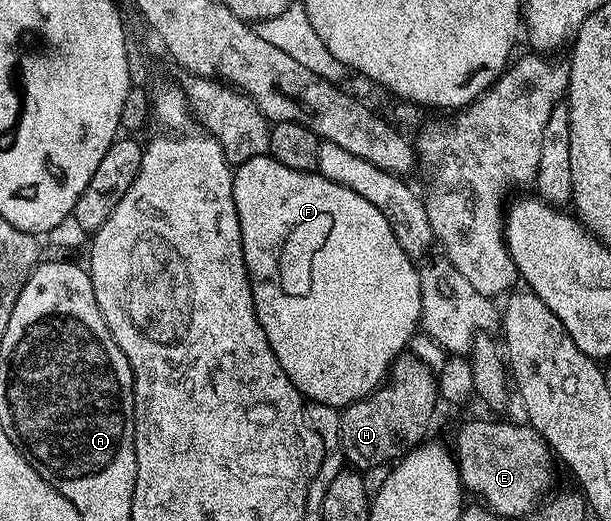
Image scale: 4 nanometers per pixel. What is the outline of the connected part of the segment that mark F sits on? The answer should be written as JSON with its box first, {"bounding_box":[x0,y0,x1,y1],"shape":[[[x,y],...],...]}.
{"bounding_box":[232,153,422,408],"shape":[[[269,153],[252,156],[252,160],[237,163],[234,170],[232,196],[236,204],[236,216],[240,220],[240,240],[244,248],[244,264],[250,277],[250,291],[254,301],[254,311],[260,320],[260,328],[264,328],[264,336],[268,336],[268,344],[272,352],[276,352],[276,360],[280,360],[280,368],[292,380],[299,394],[310,402],[328,404],[335,408],[345,408],[352,403],[374,393],[390,373],[390,363],[398,359],[399,354],[414,338],[414,329],[419,329],[422,313],[420,312],[420,276],[415,259],[409,258],[400,248],[400,240],[392,232],[392,224],[376,208],[376,204],[368,204],[364,196],[352,192],[352,188],[336,184],[322,174],[309,170],[288,168],[288,164],[280,164],[280,160],[271,158]]]}

